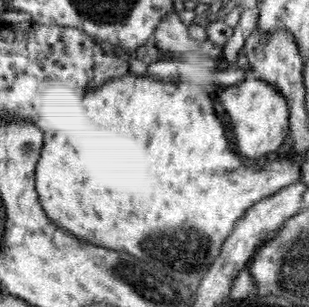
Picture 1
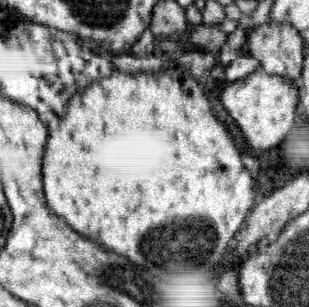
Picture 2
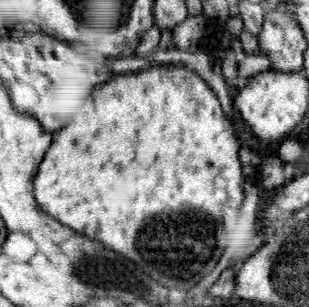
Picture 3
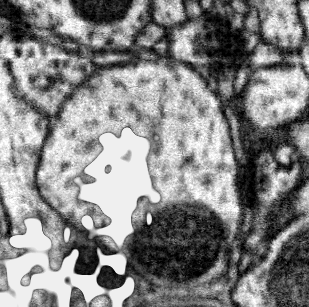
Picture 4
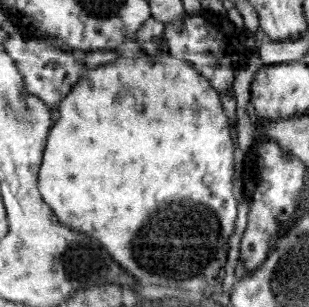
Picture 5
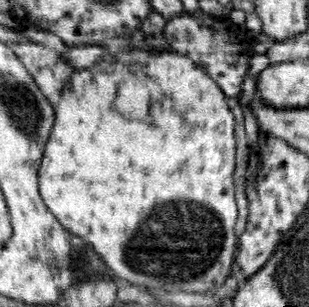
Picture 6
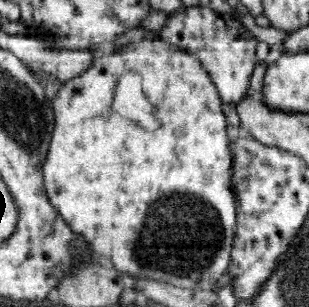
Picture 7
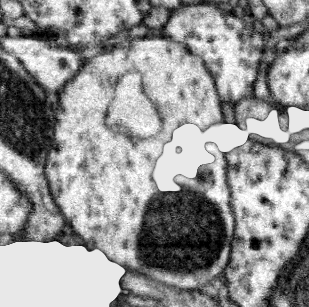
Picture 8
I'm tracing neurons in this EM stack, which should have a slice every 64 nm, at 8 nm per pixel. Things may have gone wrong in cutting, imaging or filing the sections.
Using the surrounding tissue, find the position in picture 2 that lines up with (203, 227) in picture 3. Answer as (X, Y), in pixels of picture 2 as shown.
(207, 230)

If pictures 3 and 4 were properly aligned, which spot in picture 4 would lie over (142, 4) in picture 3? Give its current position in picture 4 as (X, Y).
(140, 4)

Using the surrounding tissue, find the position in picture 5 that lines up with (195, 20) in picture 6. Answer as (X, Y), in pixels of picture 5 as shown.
(195, 18)

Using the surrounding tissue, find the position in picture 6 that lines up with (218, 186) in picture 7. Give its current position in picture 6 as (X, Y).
(221, 189)

